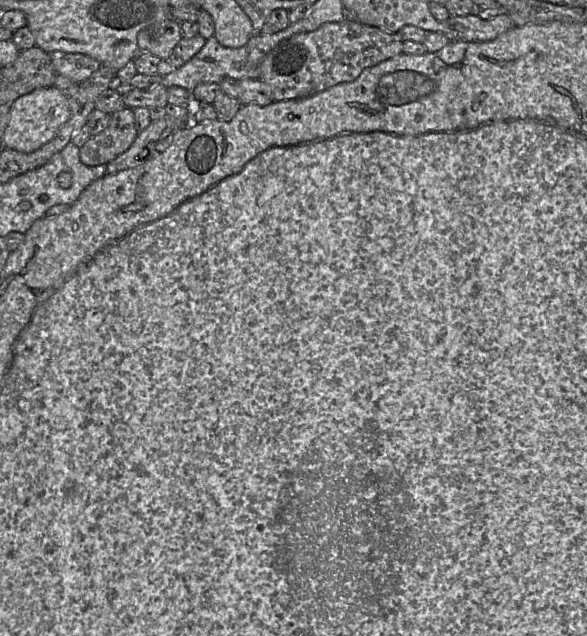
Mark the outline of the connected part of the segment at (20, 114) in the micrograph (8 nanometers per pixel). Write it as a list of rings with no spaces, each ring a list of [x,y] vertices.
[[[53,85],[36,89],[17,98],[10,108],[10,119],[3,136],[3,147],[30,153],[38,150],[58,133],[71,114],[69,98]]]

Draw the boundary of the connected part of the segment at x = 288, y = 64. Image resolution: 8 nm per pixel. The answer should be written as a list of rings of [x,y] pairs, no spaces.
[[[346,18],[343,22],[327,22],[315,31],[295,34],[272,49],[261,64],[259,79],[271,87],[274,101],[305,98],[337,84],[354,81],[364,69],[403,53],[403,43],[404,40],[399,34],[362,24],[356,19]]]

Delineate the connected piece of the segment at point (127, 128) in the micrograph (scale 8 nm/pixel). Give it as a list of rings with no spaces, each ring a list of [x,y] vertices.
[[[124,107],[111,114],[110,123],[105,130],[90,136],[80,148],[80,160],[87,166],[108,164],[128,150],[137,135],[134,111]]]

